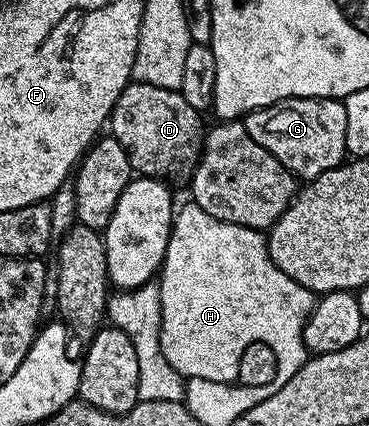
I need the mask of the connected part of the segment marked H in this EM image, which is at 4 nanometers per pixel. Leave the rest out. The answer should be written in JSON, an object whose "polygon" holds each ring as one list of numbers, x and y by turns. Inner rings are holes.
{"polygon":[[193,202,179,207,174,213,174,225,168,238,168,250,164,254,164,262,160,269,157,286,160,290,160,306,162,307,162,321,160,322,160,350,164,350,164,358,175,368,183,378,208,378,208,382,224,382,233,384,237,381,237,371,240,365,240,356,251,345,255,337,248,334,242,327,253,321,260,324,256,339,266,343,266,338,274,330,274,272,266,272,262,264,254,264,254,236,259,232,257,228,245,228,239,224,229,224,220,218,212,218,200,206]]}

